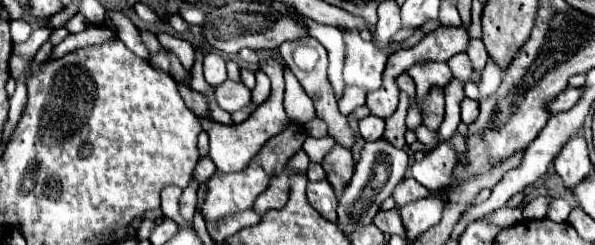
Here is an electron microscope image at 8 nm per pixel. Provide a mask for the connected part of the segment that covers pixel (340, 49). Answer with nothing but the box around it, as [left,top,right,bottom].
[307,19,345,101]

